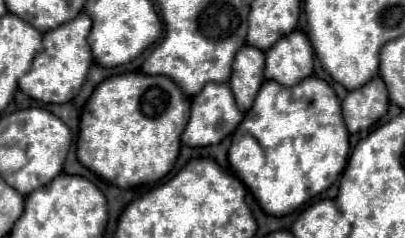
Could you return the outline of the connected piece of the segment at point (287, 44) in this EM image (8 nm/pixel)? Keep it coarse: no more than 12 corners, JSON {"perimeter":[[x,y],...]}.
{"perimeter":[[292,31],[266,51],[266,79],[292,87],[310,77],[314,49]]}

